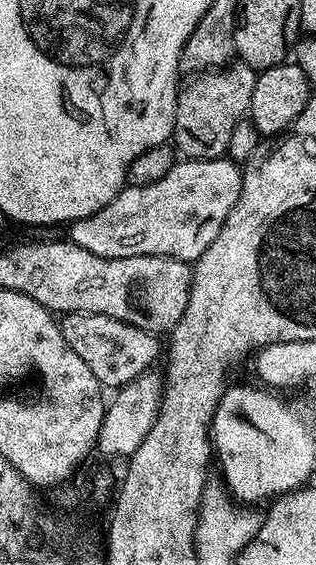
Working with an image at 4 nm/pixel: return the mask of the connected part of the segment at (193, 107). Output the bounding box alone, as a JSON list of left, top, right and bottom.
[172,62,257,159]

